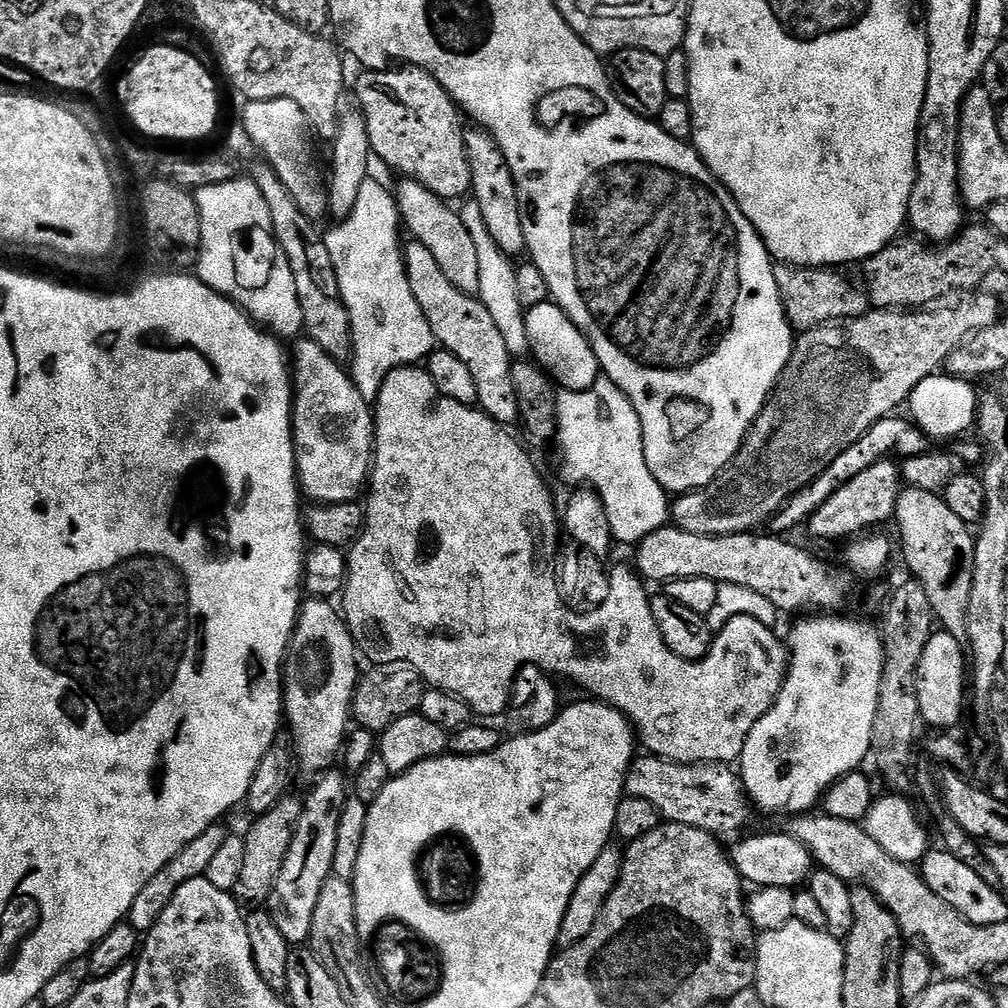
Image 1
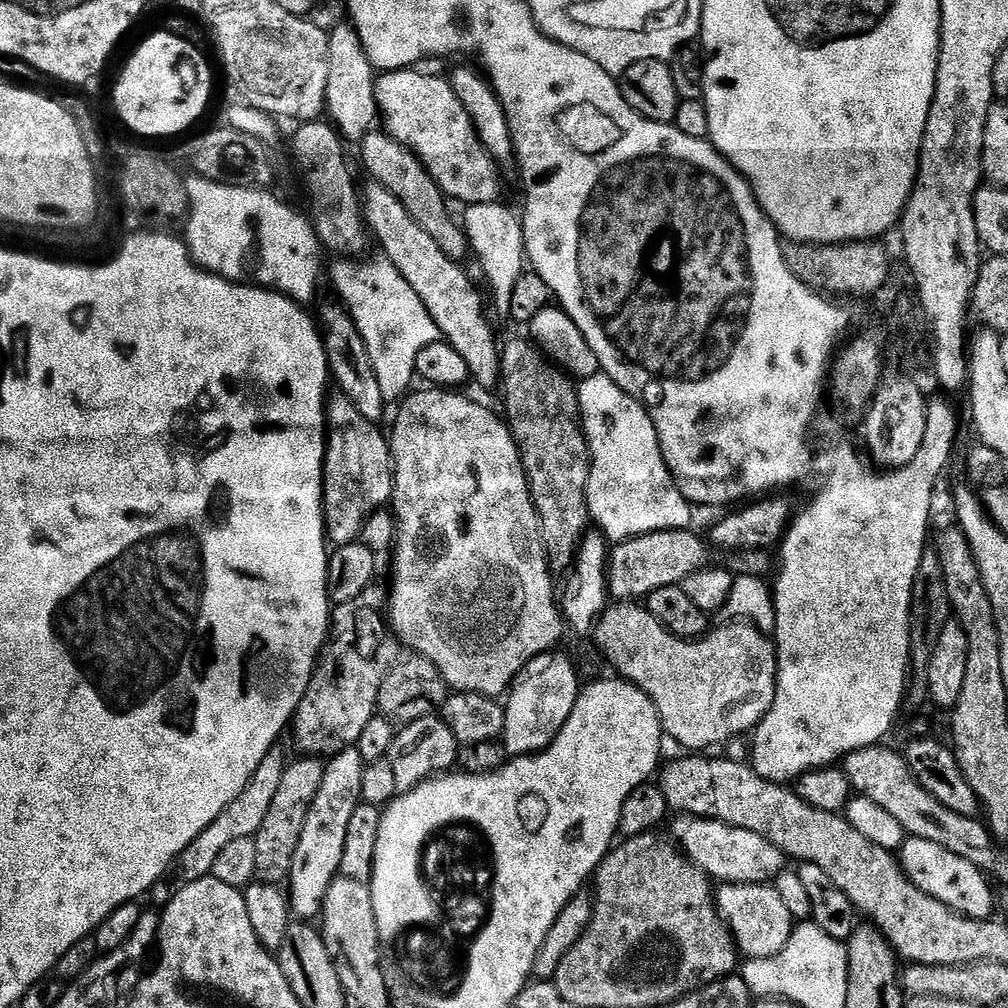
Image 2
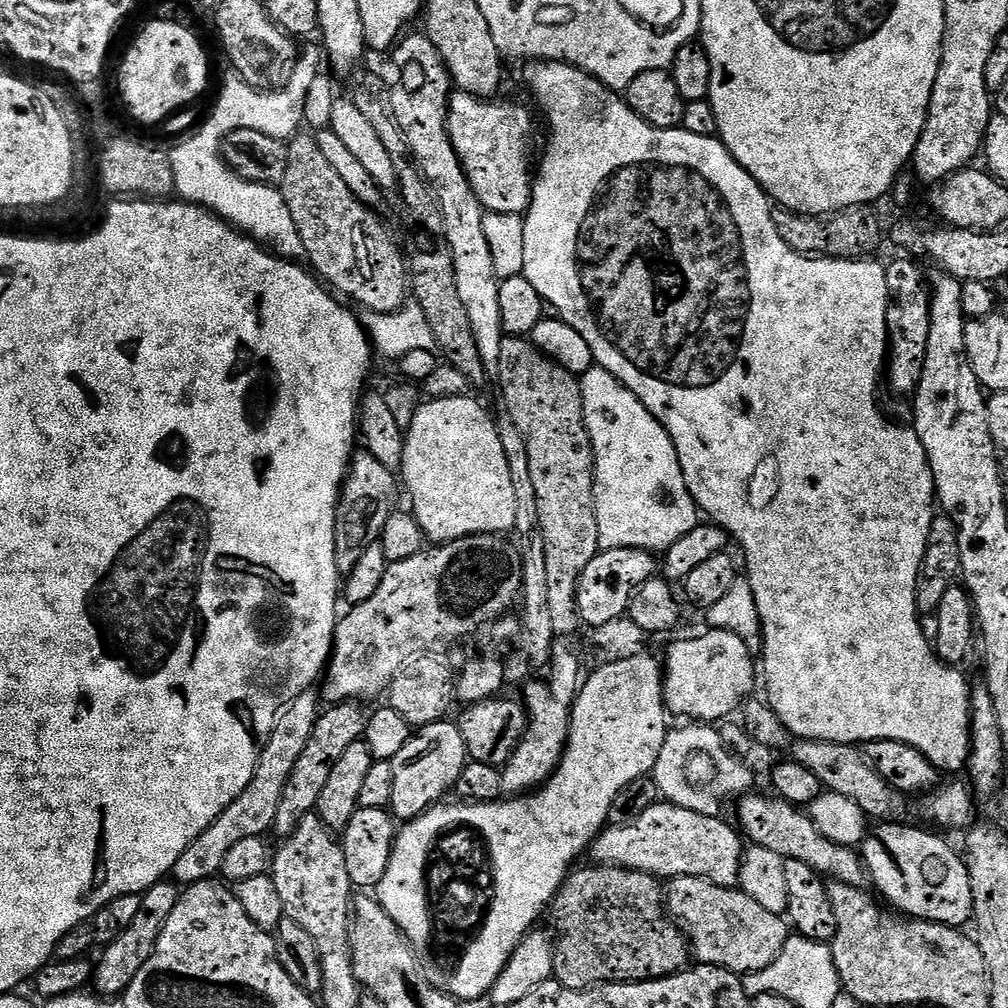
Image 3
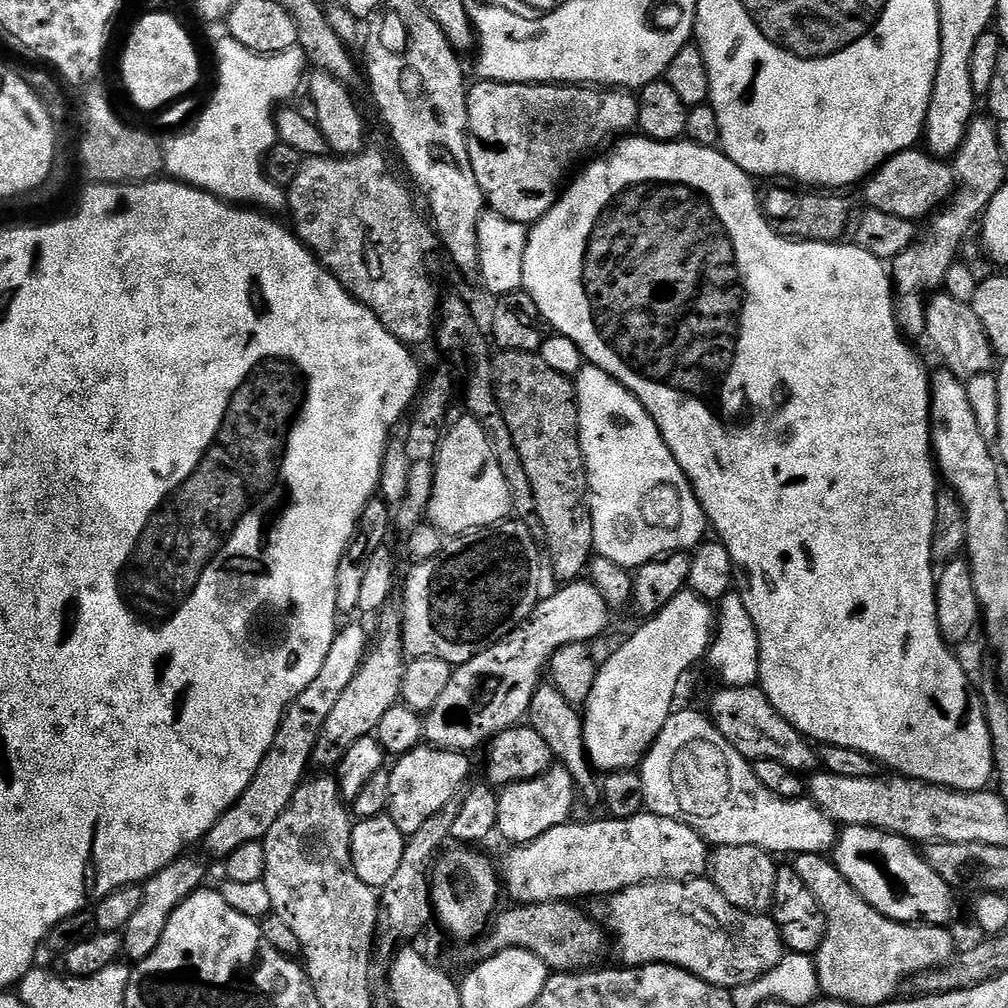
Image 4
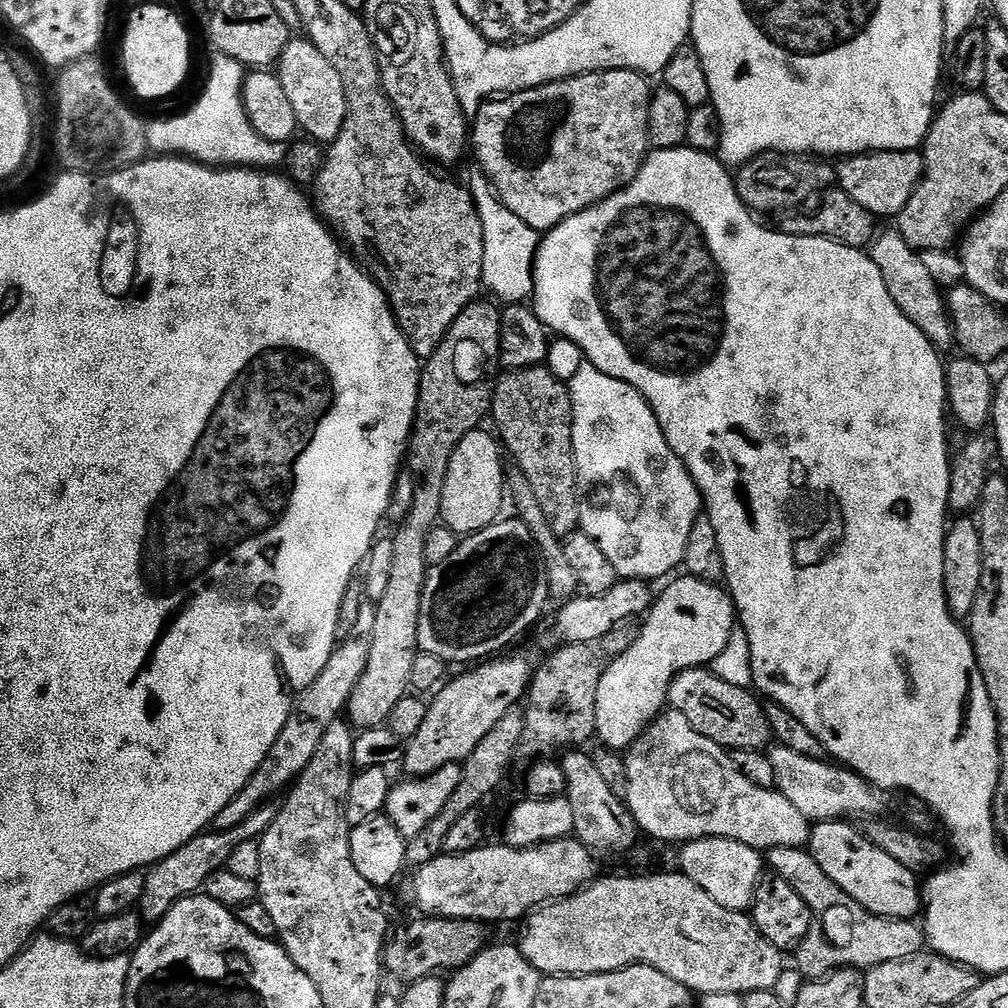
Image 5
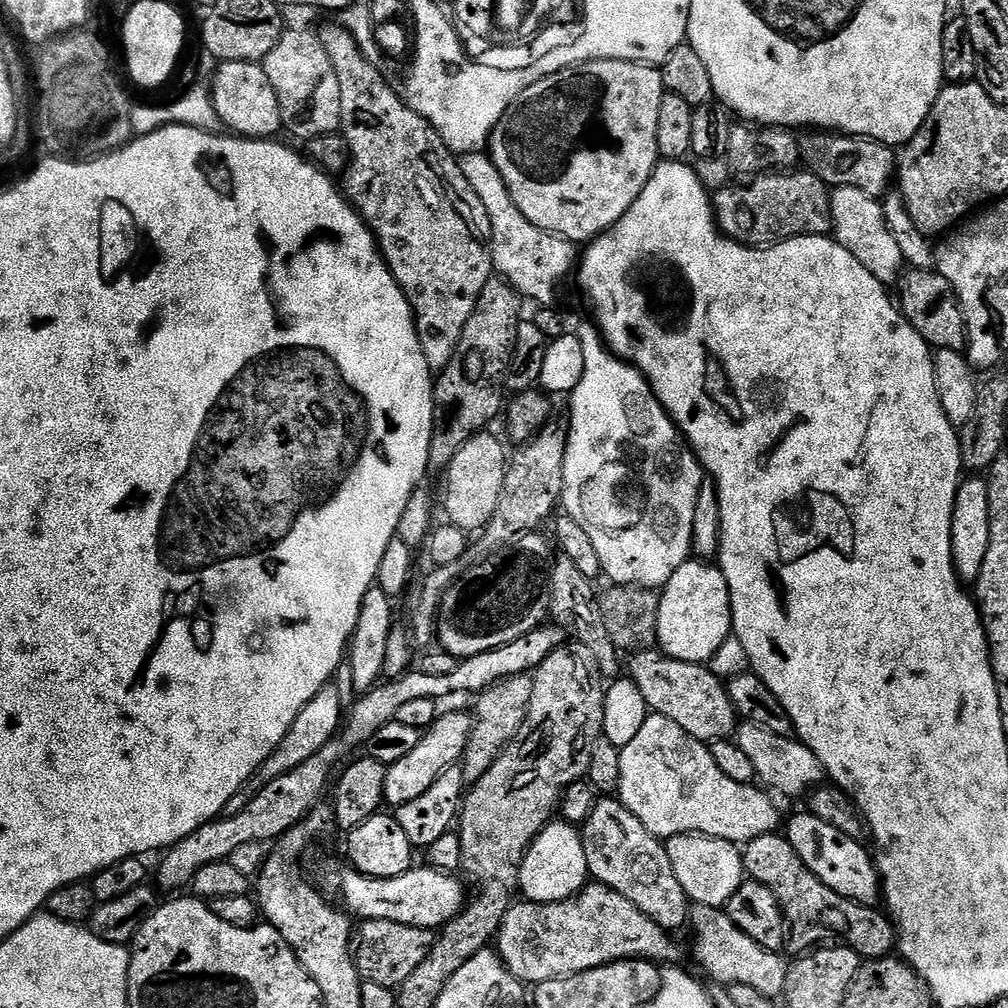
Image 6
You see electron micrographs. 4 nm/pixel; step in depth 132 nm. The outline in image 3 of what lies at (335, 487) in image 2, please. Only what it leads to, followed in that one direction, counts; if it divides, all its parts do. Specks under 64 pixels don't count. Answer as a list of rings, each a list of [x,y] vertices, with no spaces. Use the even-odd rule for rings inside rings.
[[[360,450],[353,455],[348,474],[344,478],[344,486],[340,490],[340,502],[336,505],[336,571],[341,577],[349,576],[354,566],[358,566],[358,558],[362,558],[362,554],[366,554],[370,546],[378,543],[390,514],[397,511],[396,484],[398,488],[397,473],[393,469],[382,466],[382,462],[374,458],[374,454]]]

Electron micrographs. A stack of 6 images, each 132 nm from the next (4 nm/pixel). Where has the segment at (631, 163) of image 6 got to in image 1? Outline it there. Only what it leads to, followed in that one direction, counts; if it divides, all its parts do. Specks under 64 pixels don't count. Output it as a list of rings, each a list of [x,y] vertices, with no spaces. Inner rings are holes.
[[[400,66],[397,72],[393,70],[364,70],[359,74],[360,77],[356,80],[356,100],[358,103],[359,111],[364,113],[364,121],[368,127],[368,137],[370,138],[370,146],[372,147],[375,159],[381,160],[384,164],[389,164],[396,172],[401,172],[401,177],[409,180],[416,180],[422,186],[426,186],[426,190],[430,190],[435,196],[440,197],[445,202],[456,202],[459,196],[467,197],[472,190],[472,175],[470,174],[470,166],[466,158],[466,146],[464,145],[464,134],[466,131],[465,125],[460,125],[462,121],[462,113],[457,108],[456,103],[450,98],[450,94],[446,89],[430,73],[425,72],[422,68],[413,68],[411,66]]]

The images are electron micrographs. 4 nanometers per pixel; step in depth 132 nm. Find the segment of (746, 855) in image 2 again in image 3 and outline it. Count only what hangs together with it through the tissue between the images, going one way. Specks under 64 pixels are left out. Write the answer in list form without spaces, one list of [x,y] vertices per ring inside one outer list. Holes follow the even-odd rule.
[[[657,802],[626,826],[605,827],[590,849],[600,866],[628,868],[657,878],[700,876],[723,888],[736,888],[740,882],[742,836],[735,827],[717,816],[698,814],[677,804]]]

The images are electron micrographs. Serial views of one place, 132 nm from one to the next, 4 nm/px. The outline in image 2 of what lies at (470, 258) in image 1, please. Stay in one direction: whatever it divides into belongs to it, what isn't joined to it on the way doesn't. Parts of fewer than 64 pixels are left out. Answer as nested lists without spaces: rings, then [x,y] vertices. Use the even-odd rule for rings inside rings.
[[[373,130],[368,132],[363,140],[359,141],[360,156],[364,159],[364,168],[369,172],[371,179],[377,184],[381,184],[386,190],[390,190],[394,194],[394,198],[398,198],[398,202],[402,202],[402,206],[406,206],[406,210],[414,218],[414,222],[418,222],[418,226],[422,226],[422,230],[426,230],[426,234],[430,234],[430,238],[434,238],[434,242],[438,242],[438,246],[442,246],[442,250],[451,260],[463,261],[464,255],[469,255],[470,245],[468,236],[464,232],[463,227],[454,217],[448,213],[450,207],[449,201],[440,187],[434,182],[434,178],[424,169],[424,163],[419,160],[404,144],[399,144],[393,136],[389,136],[387,131]]]

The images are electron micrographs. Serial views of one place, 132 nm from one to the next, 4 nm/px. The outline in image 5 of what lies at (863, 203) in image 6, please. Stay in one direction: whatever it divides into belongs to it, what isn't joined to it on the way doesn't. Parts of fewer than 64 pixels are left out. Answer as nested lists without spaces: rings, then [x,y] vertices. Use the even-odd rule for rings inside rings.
[[[895,230],[883,232],[881,231],[873,239],[870,245],[870,255],[874,266],[878,266],[878,270],[882,274],[882,282],[886,282],[886,290],[890,290],[890,298],[894,298],[898,310],[902,310],[902,314],[906,314],[906,318],[910,318],[910,322],[914,322],[914,326],[918,326],[918,330],[922,330],[922,334],[926,334],[928,341],[937,350],[945,350],[944,348],[948,347],[951,349],[954,337],[952,322],[948,319],[946,311],[945,293],[940,285],[934,282],[934,278],[930,278],[926,266],[922,266],[920,253],[909,246],[900,237],[899,232]]]

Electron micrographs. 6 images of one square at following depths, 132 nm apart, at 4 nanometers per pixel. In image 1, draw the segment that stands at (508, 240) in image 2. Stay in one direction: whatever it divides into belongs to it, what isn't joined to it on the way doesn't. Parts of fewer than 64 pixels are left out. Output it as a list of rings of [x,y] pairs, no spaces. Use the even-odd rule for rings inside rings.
[[[468,202],[465,208],[459,209],[462,222],[466,222],[466,230],[470,230],[470,238],[474,238],[474,247],[478,250],[478,299],[490,310],[490,318],[498,325],[498,331],[506,342],[506,350],[513,358],[524,358],[529,355],[528,335],[524,321],[525,309],[518,302],[518,278],[513,261],[505,256],[504,251],[490,238],[490,230],[486,230],[486,221],[482,218],[482,210],[474,202]]]

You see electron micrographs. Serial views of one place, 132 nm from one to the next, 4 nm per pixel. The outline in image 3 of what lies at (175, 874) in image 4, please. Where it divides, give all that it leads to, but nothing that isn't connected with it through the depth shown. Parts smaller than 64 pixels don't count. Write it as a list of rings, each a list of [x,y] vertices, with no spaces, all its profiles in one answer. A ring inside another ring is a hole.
[[[165,878],[153,888],[147,888],[140,896],[138,915],[134,917],[134,922],[130,922],[130,930],[126,930],[126,934],[122,934],[122,938],[107,945],[101,951],[104,953],[100,956],[100,964],[98,960],[95,965],[94,988],[101,997],[123,997],[130,982],[134,982],[134,978],[138,978],[138,970],[142,970],[142,966],[146,966],[150,954],[154,954],[154,946],[162,934],[162,926],[166,926],[166,921],[174,911],[174,906],[178,906],[180,893],[181,889],[171,879]]]

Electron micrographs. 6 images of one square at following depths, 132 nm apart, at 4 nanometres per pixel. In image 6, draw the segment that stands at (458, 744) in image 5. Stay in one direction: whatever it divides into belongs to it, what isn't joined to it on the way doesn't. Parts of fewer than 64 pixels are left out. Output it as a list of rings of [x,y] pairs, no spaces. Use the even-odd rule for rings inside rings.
[[[448,712],[437,715],[436,720],[421,735],[418,746],[406,754],[406,758],[398,758],[398,762],[387,765],[386,790],[384,791],[384,803],[393,809],[402,807],[406,802],[414,802],[421,794],[426,794],[430,786],[447,768],[461,763],[466,742],[470,738],[473,717],[464,712]]]

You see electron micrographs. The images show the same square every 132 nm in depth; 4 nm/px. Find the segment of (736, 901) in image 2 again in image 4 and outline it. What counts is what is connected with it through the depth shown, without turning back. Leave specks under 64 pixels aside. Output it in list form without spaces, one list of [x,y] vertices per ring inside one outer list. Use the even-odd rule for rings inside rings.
[[[693,878],[691,880],[654,880],[647,884],[639,884],[638,886],[630,886],[626,890],[622,890],[621,892],[614,892],[611,896],[607,897],[606,904],[608,904],[608,928],[607,931],[610,933],[612,931],[612,936],[616,939],[616,952],[620,955],[619,963],[624,966],[643,966],[645,964],[673,964],[674,966],[678,966],[682,970],[686,970],[690,974],[694,974],[698,978],[702,978],[706,982],[710,982],[714,986],[718,986],[719,988],[726,989],[734,989],[738,986],[746,986],[750,982],[754,982],[758,978],[762,978],[762,974],[766,974],[770,970],[774,970],[774,966],[778,966],[778,962],[780,959],[784,957],[786,954],[786,949],[784,943],[782,942],[782,938],[780,937],[780,931],[778,930],[778,926],[772,920],[771,915],[768,914],[757,914],[754,912],[743,912],[738,906],[734,906],[730,902],[726,902],[726,898],[722,898],[722,894],[717,890],[715,884],[712,883],[711,879],[708,878]]]

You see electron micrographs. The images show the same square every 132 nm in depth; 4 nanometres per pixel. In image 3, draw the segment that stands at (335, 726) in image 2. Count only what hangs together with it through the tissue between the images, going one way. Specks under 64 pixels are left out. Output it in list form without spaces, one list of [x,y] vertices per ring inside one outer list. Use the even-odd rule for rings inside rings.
[[[478,534],[477,536],[458,538],[452,540],[449,544],[429,547],[423,552],[414,554],[414,558],[406,558],[402,562],[389,564],[386,574],[382,574],[382,583],[378,586],[376,593],[371,598],[366,598],[366,602],[351,605],[347,609],[349,612],[345,616],[343,613],[336,621],[336,633],[332,636],[332,654],[326,665],[326,675],[322,680],[322,685],[324,684],[323,699],[328,702],[365,702],[364,700],[372,700],[375,696],[383,697],[392,684],[392,679],[398,674],[398,670],[402,670],[402,666],[406,666],[406,662],[417,660],[420,656],[429,656],[435,652],[441,654],[451,653],[451,648],[459,640],[474,635],[479,628],[486,627],[491,620],[493,622],[499,621],[507,613],[504,611],[507,610],[508,603],[515,596],[517,599],[521,595],[523,586],[520,551],[516,549],[515,543],[511,539],[500,534]]]

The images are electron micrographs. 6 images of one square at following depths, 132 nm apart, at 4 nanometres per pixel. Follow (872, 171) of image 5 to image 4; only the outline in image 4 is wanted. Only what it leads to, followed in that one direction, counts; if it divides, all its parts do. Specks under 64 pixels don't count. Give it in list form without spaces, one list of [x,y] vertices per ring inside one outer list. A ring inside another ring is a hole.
[[[909,150],[891,156],[881,168],[877,168],[863,181],[862,189],[864,188],[864,200],[868,208],[882,210],[882,214],[894,214],[894,218],[920,222],[920,219],[923,221],[931,217],[952,199],[956,185],[956,174],[951,163],[924,150]]]

